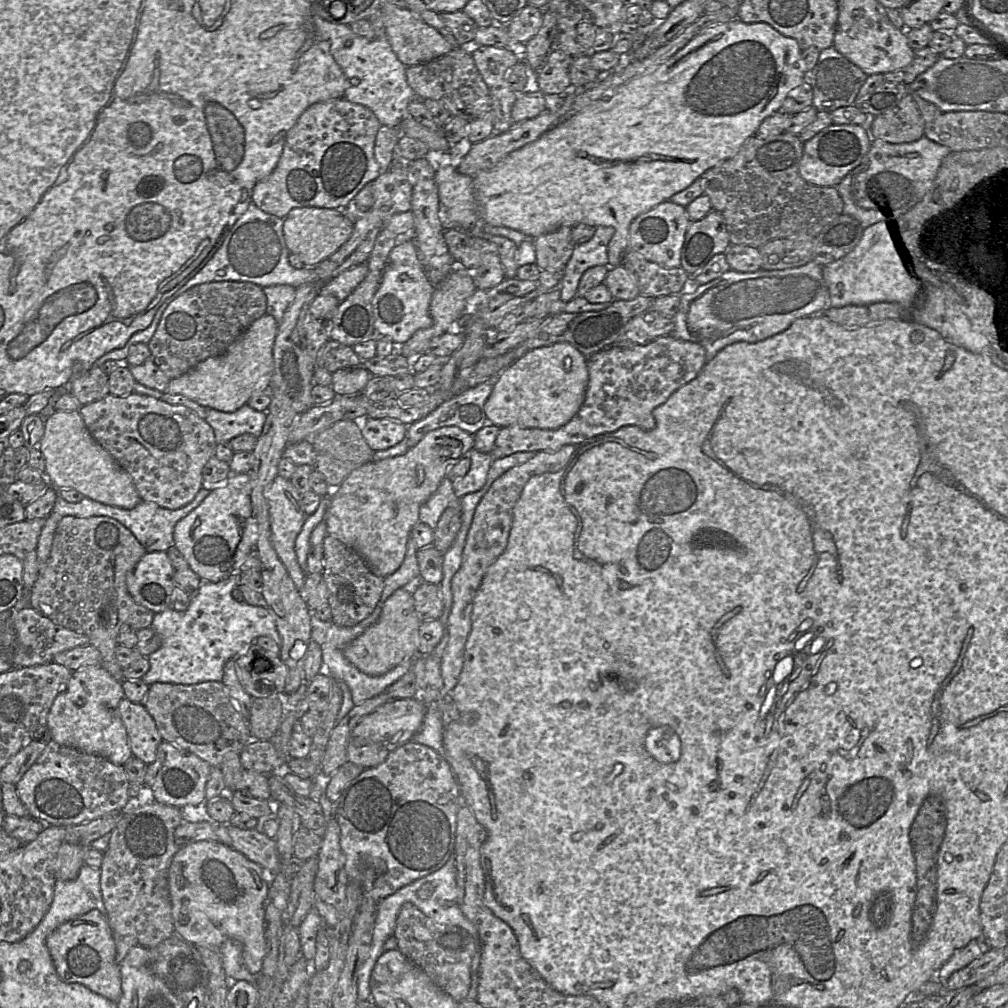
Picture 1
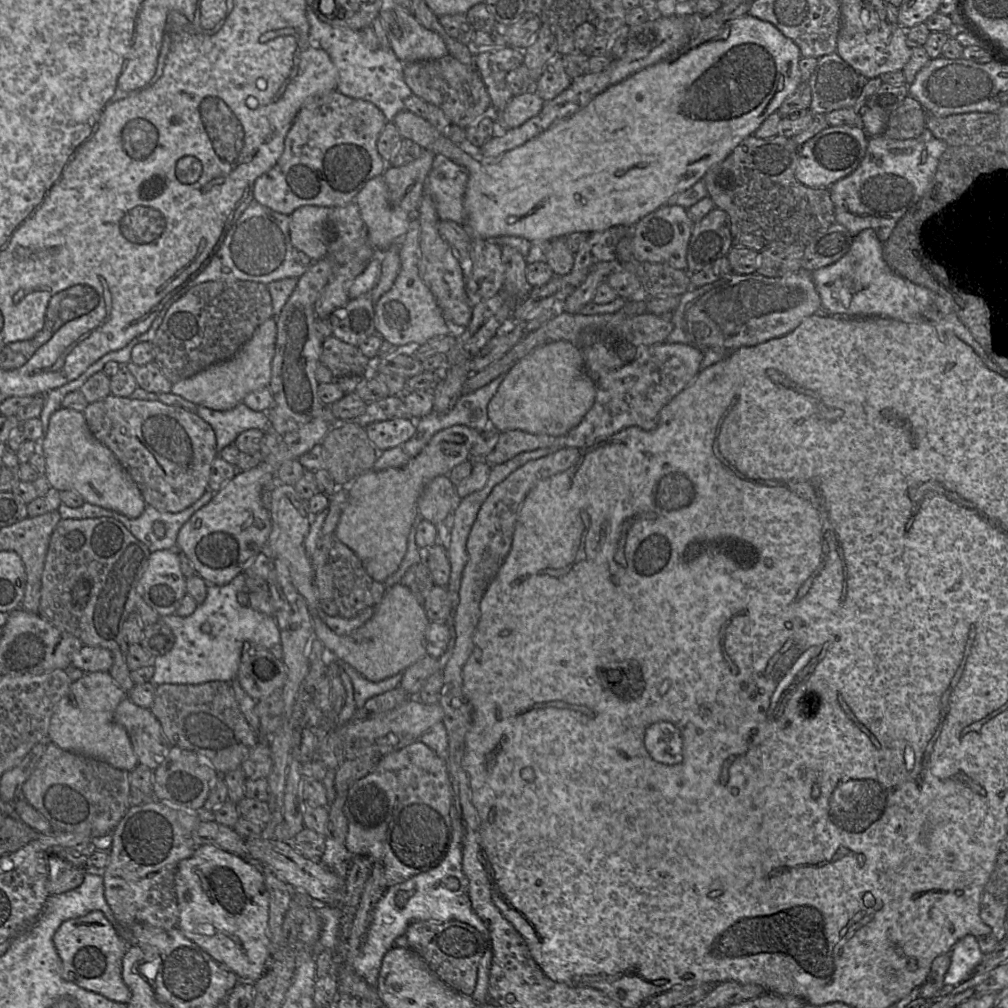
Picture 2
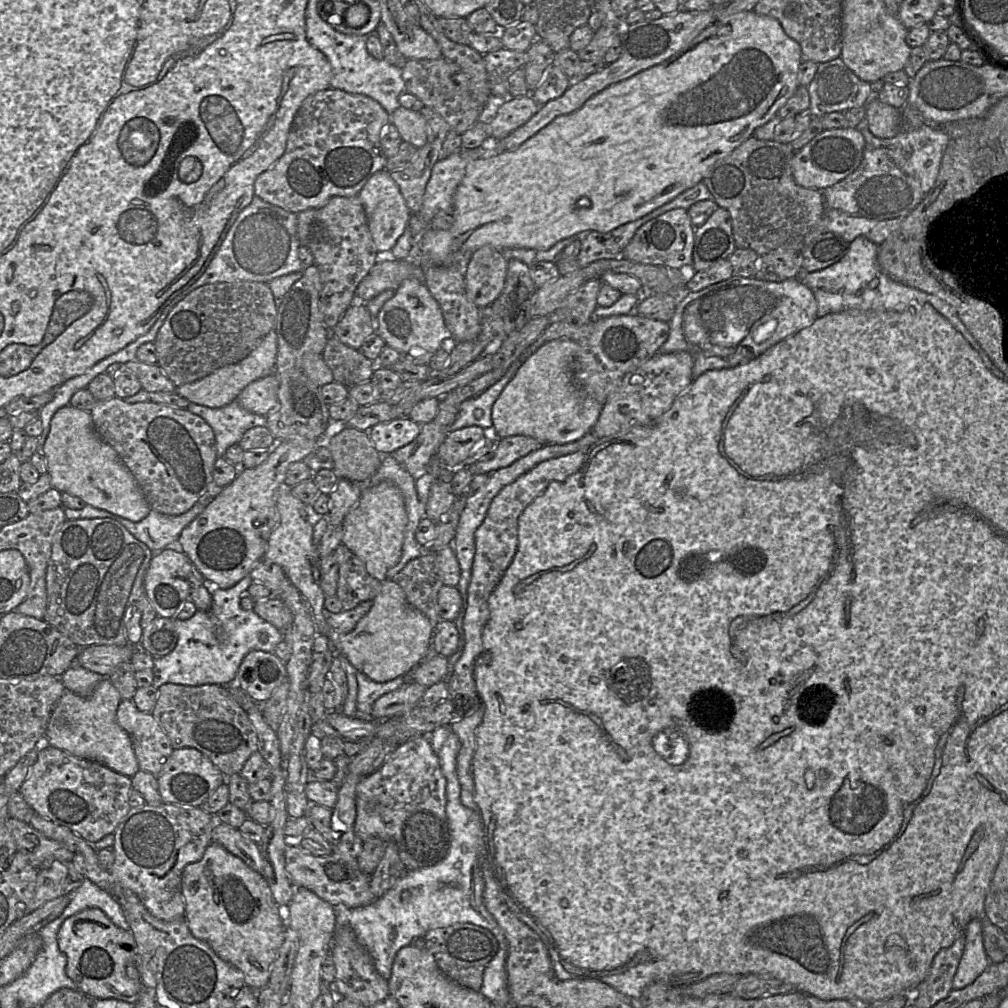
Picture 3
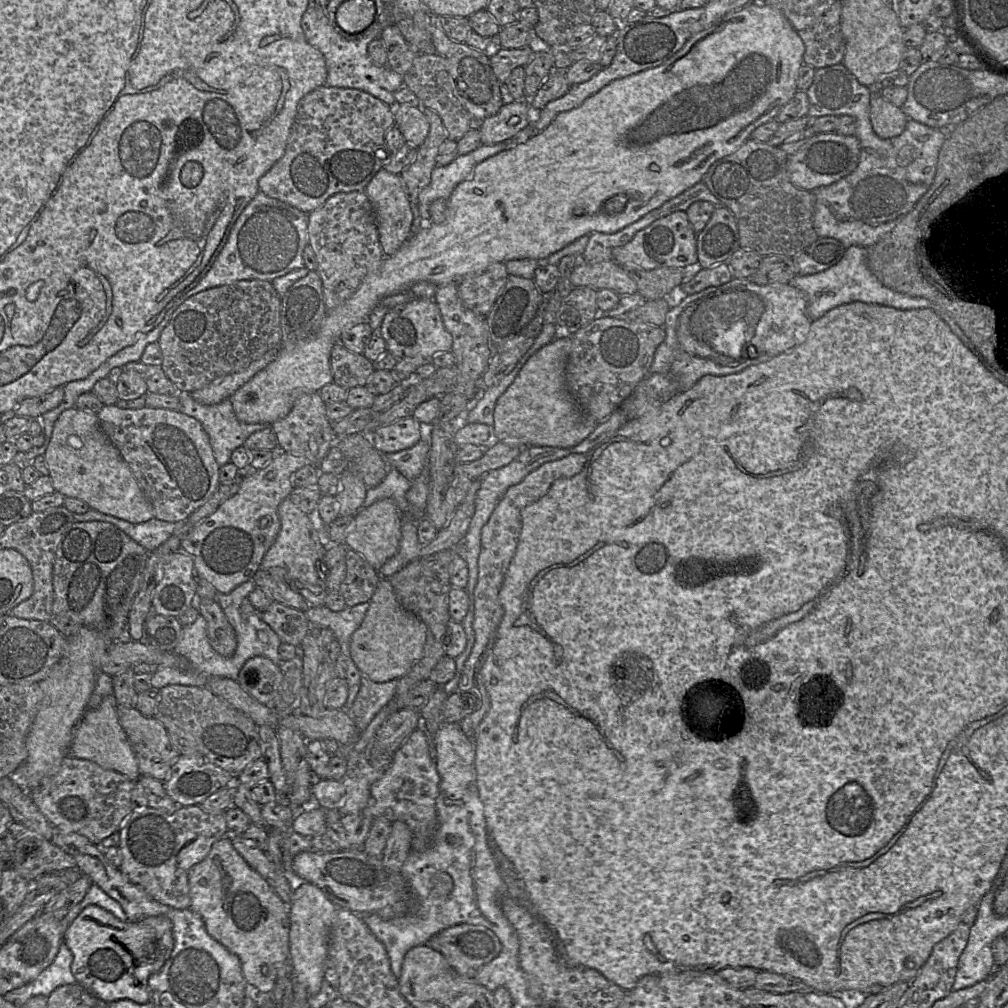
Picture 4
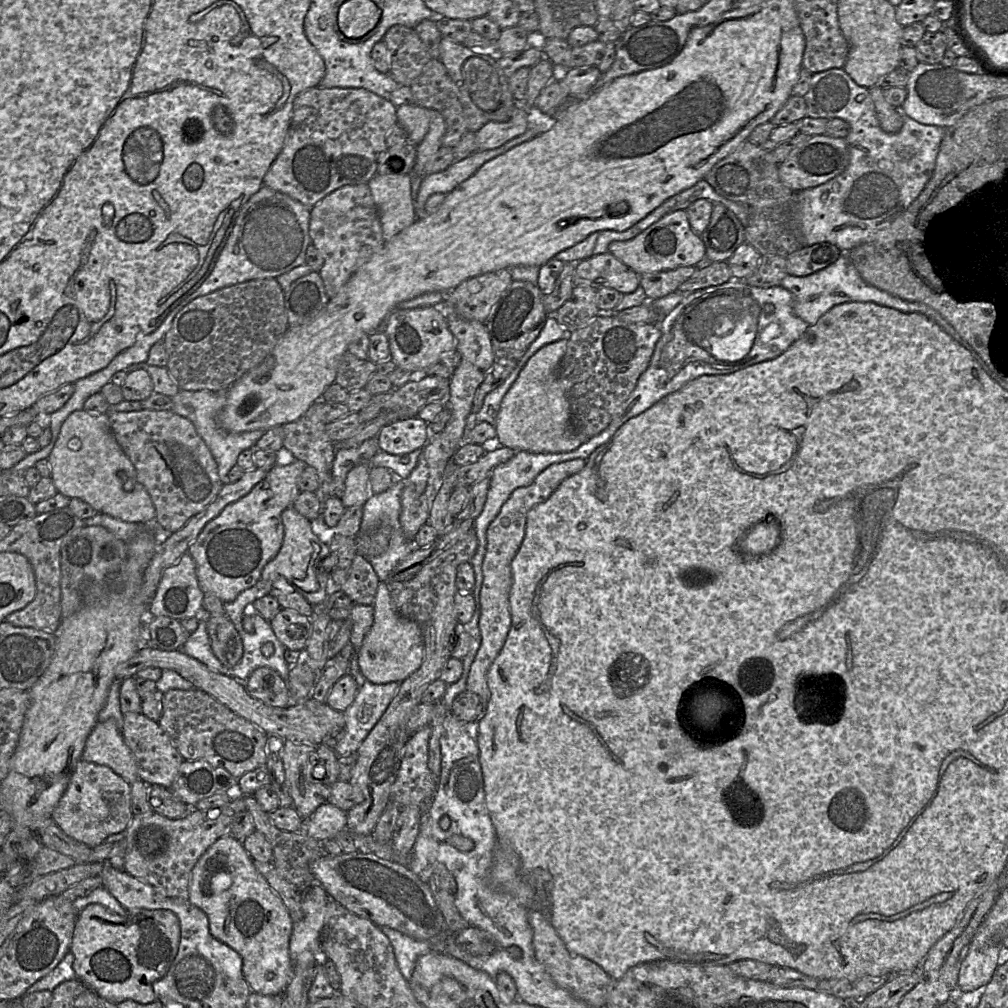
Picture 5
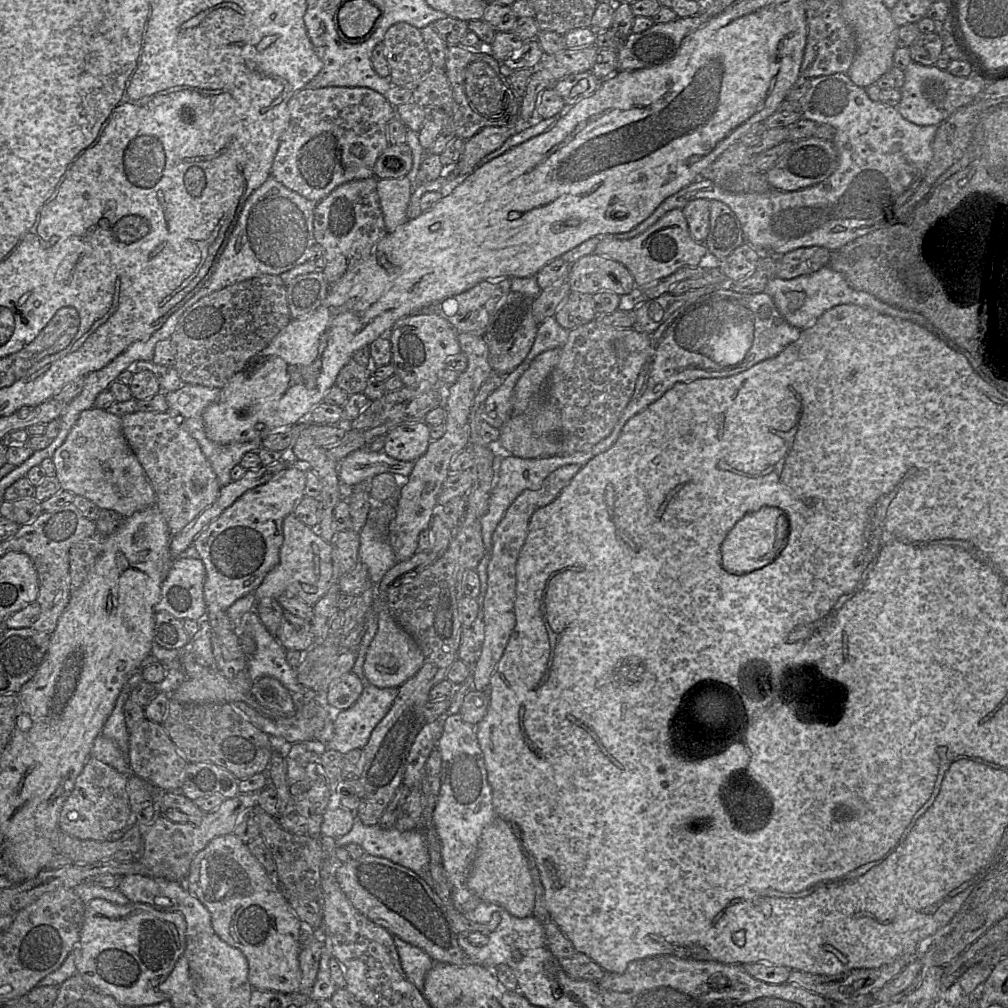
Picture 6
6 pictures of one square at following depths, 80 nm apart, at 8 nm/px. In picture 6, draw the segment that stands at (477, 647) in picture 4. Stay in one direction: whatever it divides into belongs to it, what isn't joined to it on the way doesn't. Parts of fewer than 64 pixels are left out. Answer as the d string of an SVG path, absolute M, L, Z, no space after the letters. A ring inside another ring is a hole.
M577 464L564 465L550 473L543 481L540 489L524 490L508 507L492 534L491 559L487 566L487 591L484 604L480 606L478 603L478 615L471 626L477 641L482 646L481 655L472 666L473 688L477 691L488 690L490 678L503 656L509 638L516 625L514 611L517 583L516 563L528 535L531 516L537 509L553 502L563 488L570 483L580 468L581 466ZM483 607L484 614L482 611Z

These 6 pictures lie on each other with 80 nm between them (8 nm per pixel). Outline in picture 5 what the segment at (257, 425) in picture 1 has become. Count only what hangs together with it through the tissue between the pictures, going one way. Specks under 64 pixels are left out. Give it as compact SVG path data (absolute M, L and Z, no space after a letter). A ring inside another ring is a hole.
M180 390L172 397L172 401L172 411L189 419L194 424L197 433L210 449L218 465L218 473L223 484L228 483L227 475L231 468L237 464L239 454L246 449L254 448L257 441L268 430L258 429L250 432L234 433L228 432L219 427L217 423L217 415L227 403L227 391L213 392L210 390Z

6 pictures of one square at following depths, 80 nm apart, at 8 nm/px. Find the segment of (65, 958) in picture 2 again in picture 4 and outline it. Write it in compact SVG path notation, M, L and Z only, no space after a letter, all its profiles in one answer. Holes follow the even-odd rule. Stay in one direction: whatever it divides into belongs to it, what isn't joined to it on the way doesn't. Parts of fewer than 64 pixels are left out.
M95 904L86 906L67 926L63 943L71 950L75 982L108 1003L128 999L146 1004L151 992L148 978L159 971L174 946L172 922L164 915L121 921Z

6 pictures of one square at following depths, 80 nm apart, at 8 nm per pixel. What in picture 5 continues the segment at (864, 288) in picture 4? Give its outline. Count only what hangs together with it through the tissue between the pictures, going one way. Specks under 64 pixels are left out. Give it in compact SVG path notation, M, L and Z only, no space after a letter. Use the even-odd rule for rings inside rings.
M841 252L837 261L813 274L807 276L787 275L782 280L780 286L792 293L794 298L794 314L805 321L808 325L815 324L824 313L836 305L846 302L872 302L904 313L922 313L937 323L957 342L966 348L970 348L969 345L961 339L952 325L950 325L936 310L920 302L904 300L866 283L858 273L846 252Z

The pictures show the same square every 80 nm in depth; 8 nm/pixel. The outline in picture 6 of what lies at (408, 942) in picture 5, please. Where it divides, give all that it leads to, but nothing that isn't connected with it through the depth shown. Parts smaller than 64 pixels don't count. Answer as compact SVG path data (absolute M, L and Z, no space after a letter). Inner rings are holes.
M393 935L400 963L408 979L419 990L423 991L427 973L432 969L434 960L421 948Z

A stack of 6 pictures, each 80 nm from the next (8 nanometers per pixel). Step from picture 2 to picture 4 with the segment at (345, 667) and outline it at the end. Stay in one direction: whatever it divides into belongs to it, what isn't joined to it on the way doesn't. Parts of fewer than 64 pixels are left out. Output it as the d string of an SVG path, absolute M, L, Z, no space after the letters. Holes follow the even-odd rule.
M362 675L360 690L347 714L362 733L396 694L398 680L375 683Z

